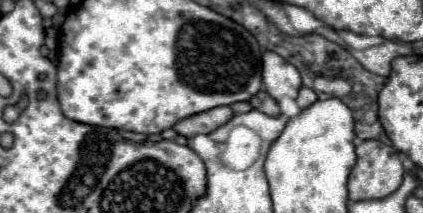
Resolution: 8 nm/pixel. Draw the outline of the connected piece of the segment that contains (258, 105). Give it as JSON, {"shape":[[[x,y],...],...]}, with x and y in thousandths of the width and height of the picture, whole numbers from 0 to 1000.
{"shape":[[[617,423],[603,460],[593,460],[593,498],[598,498],[603,516],[631,535],[631,545],[660,545],[660,535],[664,535],[655,479],[650,479],[626,423]]]}

